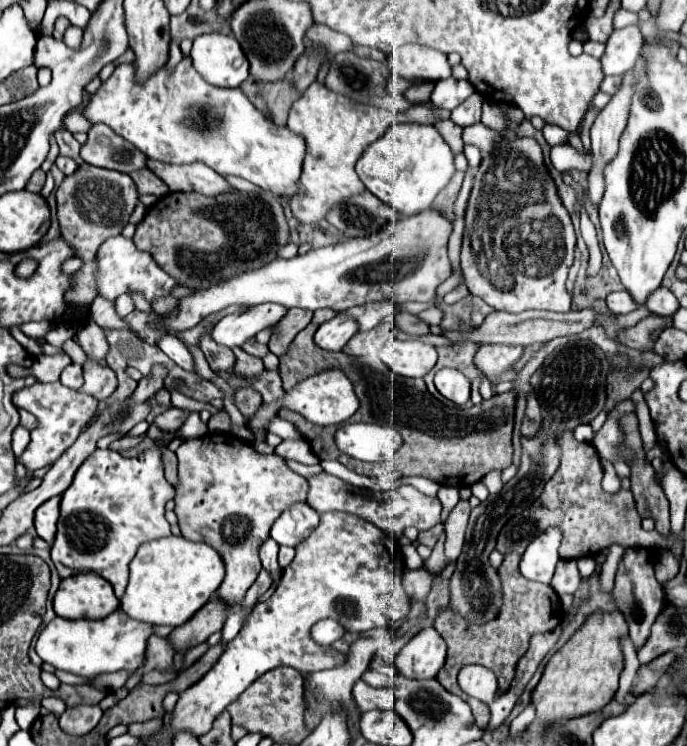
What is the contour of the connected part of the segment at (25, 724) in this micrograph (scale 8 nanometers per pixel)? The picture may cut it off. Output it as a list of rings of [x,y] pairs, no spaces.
[[[32,701],[32,707],[18,707],[16,709],[16,721],[20,725],[20,729],[28,729],[32,725],[32,721],[38,717],[40,713],[40,701]]]

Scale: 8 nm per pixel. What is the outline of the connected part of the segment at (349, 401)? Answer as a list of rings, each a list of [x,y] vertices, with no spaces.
[[[332,369],[332,371],[322,371],[318,375],[312,375],[312,377],[306,377],[304,381],[300,381],[300,385],[292,387],[290,391],[284,391],[284,395],[272,403],[262,403],[258,407],[258,411],[254,413],[254,417],[250,419],[250,431],[252,431],[252,437],[254,441],[264,441],[266,439],[266,423],[276,417],[282,409],[288,409],[288,411],[294,411],[298,415],[302,415],[306,421],[314,423],[314,425],[336,425],[336,423],[342,423],[346,419],[350,419],[356,409],[358,409],[358,397],[354,395],[354,389],[352,389],[352,383],[348,379],[348,375],[342,371],[342,369]]]

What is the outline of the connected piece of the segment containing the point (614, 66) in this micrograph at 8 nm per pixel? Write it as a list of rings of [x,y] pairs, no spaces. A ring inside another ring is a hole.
[[[638,27],[614,29],[606,42],[606,53],[600,59],[602,71],[606,75],[624,75],[630,71],[638,59],[642,41],[644,37]]]

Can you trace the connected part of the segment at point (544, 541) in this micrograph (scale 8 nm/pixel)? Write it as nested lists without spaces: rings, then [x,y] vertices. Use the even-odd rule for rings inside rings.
[[[544,533],[544,537],[536,537],[534,541],[530,541],[528,549],[524,551],[520,561],[520,573],[526,579],[550,583],[558,561],[560,555],[556,549],[556,537],[548,537],[548,533]]]

